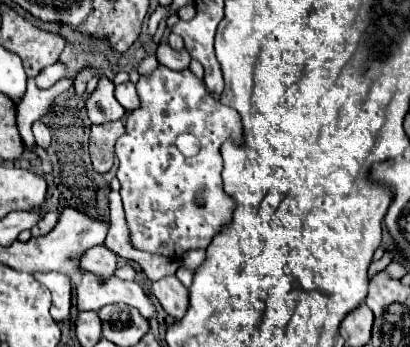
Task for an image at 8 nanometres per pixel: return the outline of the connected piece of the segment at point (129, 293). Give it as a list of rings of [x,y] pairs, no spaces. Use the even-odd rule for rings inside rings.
[[[84,273],[82,283],[76,287],[78,311],[100,311],[104,305],[112,303],[126,303],[130,307],[136,307],[148,321],[156,315],[154,305],[138,283],[120,281],[116,275],[108,279],[108,283],[96,283],[94,275]]]

